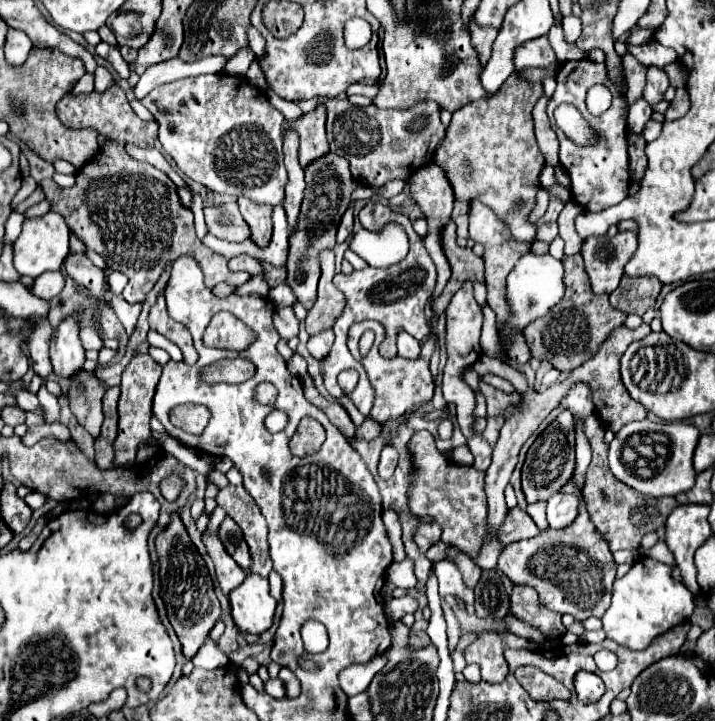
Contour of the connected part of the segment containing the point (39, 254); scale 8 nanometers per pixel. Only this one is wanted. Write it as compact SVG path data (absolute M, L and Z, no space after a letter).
M46 213L44 217L38 219L26 219L22 225L22 233L20 237L14 241L12 249L14 249L14 267L20 275L28 275L28 277L38 277L44 271L58 271L66 259L66 255L70 253L68 249L68 235L70 229L64 221L62 215L58 213Z

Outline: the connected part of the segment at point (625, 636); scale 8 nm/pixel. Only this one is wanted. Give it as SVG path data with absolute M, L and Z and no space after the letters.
M650 557L638 559L630 571L614 581L612 589L612 605L604 613L602 623L606 637L630 647L634 651L642 651L650 645L650 641L668 629L686 623L694 611L694 595L676 579L672 579L672 567Z

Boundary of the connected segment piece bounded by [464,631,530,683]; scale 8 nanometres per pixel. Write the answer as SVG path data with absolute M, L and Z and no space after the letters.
M480 633L474 643L464 651L466 663L476 663L482 669L482 679L488 683L500 683L508 674L509 668L503 656L504 645L508 647L528 647L528 639L522 639L514 633Z

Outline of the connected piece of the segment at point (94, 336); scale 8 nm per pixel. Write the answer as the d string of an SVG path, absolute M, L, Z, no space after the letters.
M82 327L80 329L80 341L84 349L102 349L102 341L98 337L98 333L92 327Z

